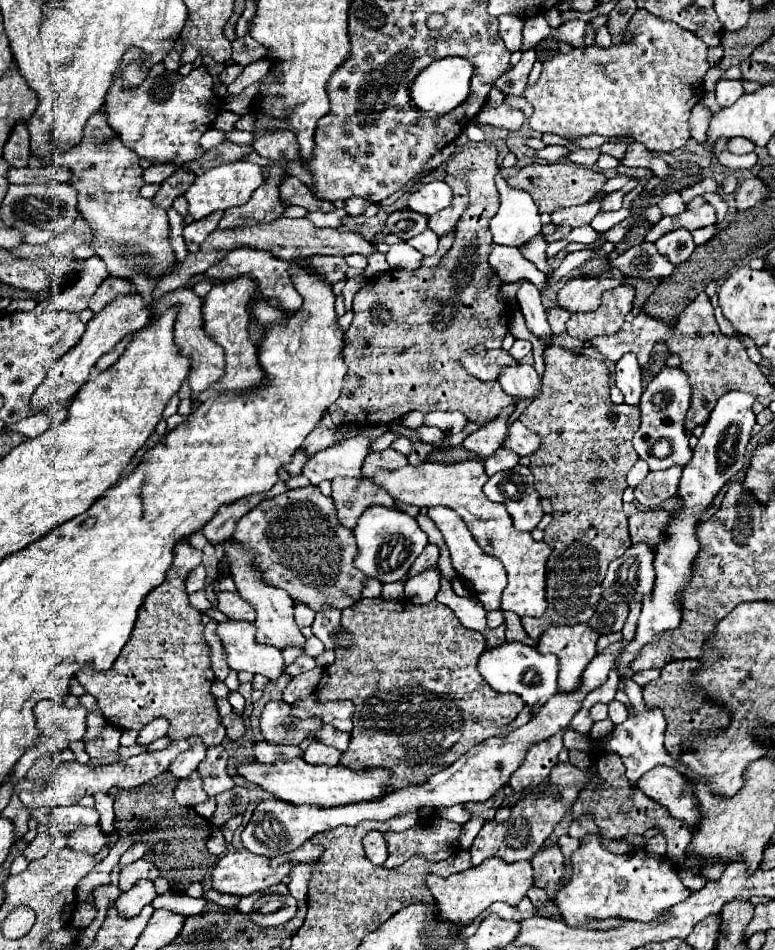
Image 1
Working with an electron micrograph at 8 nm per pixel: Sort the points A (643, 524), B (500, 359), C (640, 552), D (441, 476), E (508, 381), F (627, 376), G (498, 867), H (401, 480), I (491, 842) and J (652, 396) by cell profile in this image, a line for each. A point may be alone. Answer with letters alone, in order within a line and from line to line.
A
B
C
D H
E
F
G
I
J

